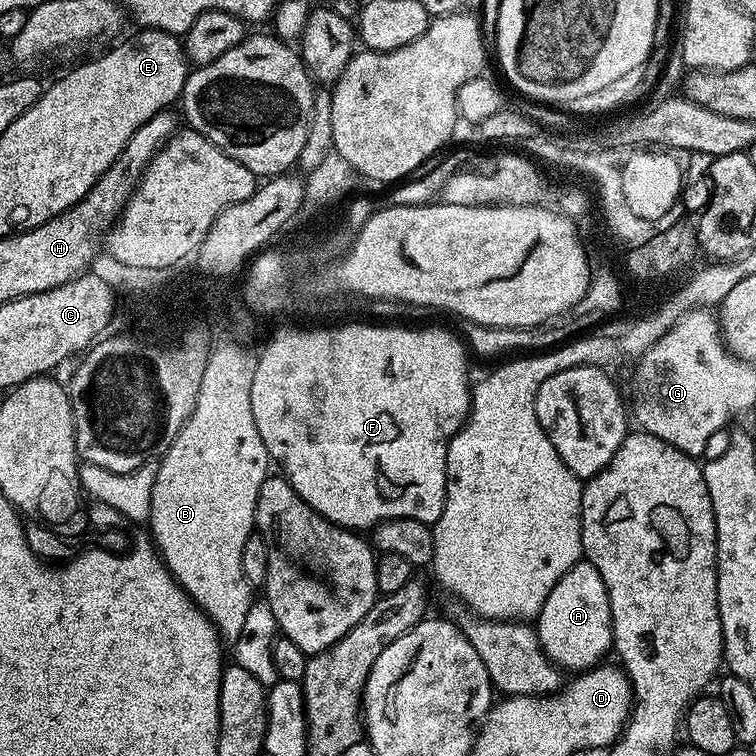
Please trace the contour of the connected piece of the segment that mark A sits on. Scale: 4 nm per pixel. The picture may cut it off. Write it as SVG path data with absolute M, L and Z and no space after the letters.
M582 558L570 570L566 570L562 578L558 578L558 586L550 590L550 598L546 598L534 627L544 653L561 670L569 668L569 673L579 674L597 667L607 657L604 655L612 648L610 598L606 594L602 574L598 574L589 560Z

